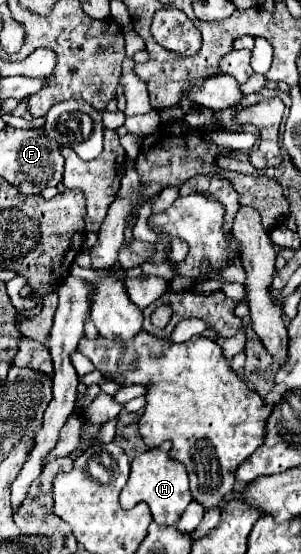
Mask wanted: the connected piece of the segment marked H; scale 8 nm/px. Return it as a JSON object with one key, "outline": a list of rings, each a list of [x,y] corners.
{"outline":[[[164,442],[162,446],[136,456],[132,460],[130,478],[120,492],[120,506],[122,508],[132,508],[140,500],[144,500],[150,506],[150,512],[152,512],[152,518],[156,520],[156,524],[162,524],[162,526],[176,524],[180,520],[182,512],[186,510],[186,506],[192,502],[186,468],[178,460],[170,458],[170,448],[172,448],[172,444]]]}

